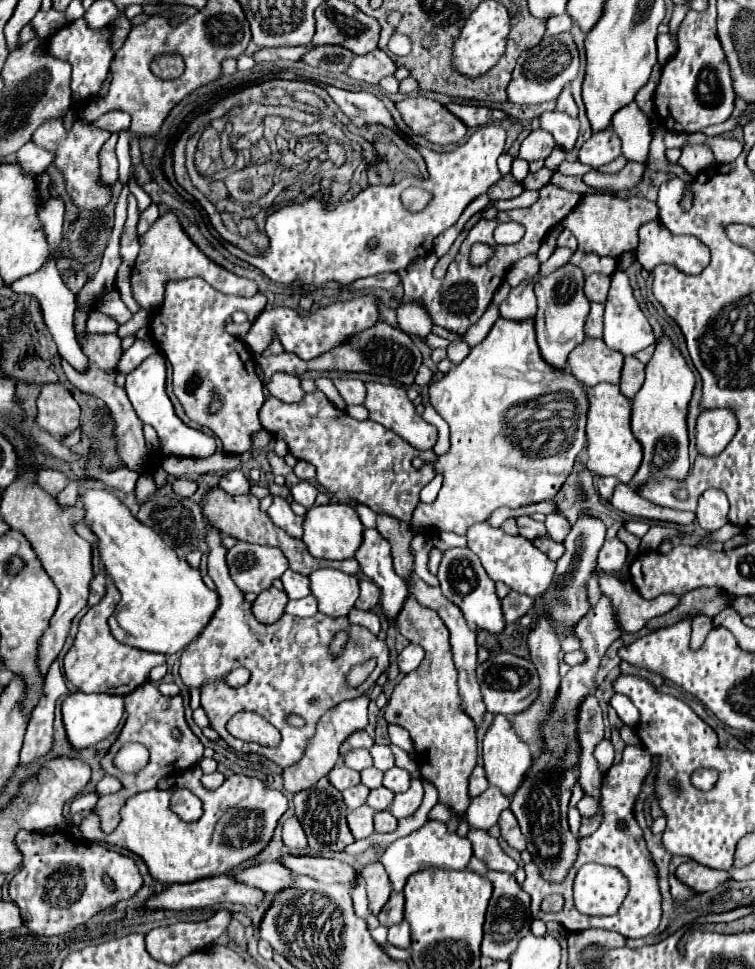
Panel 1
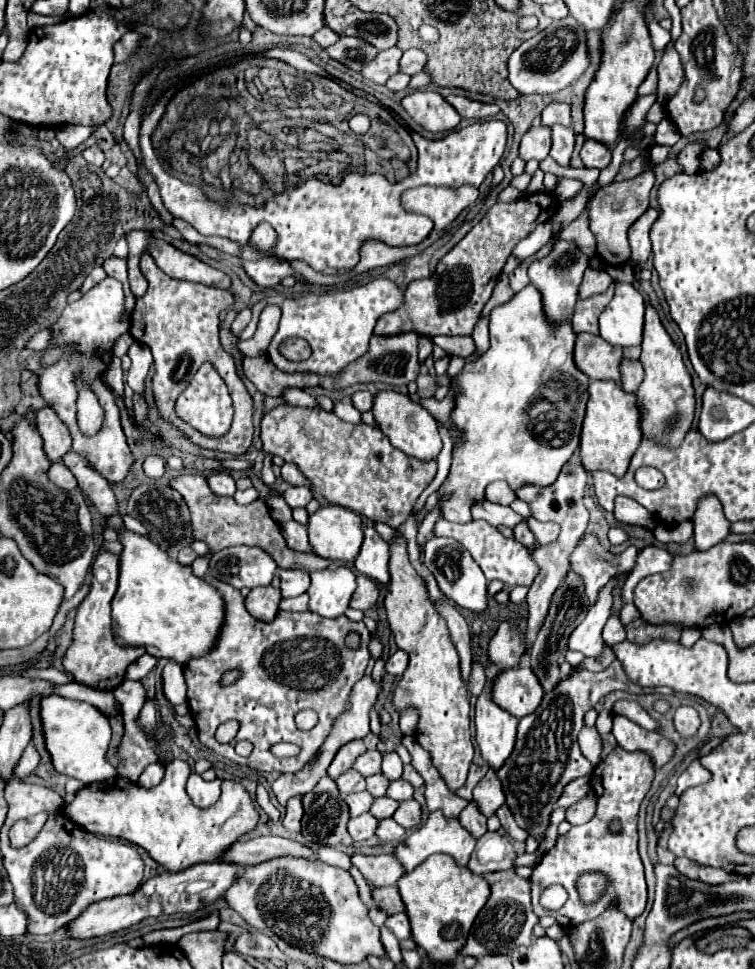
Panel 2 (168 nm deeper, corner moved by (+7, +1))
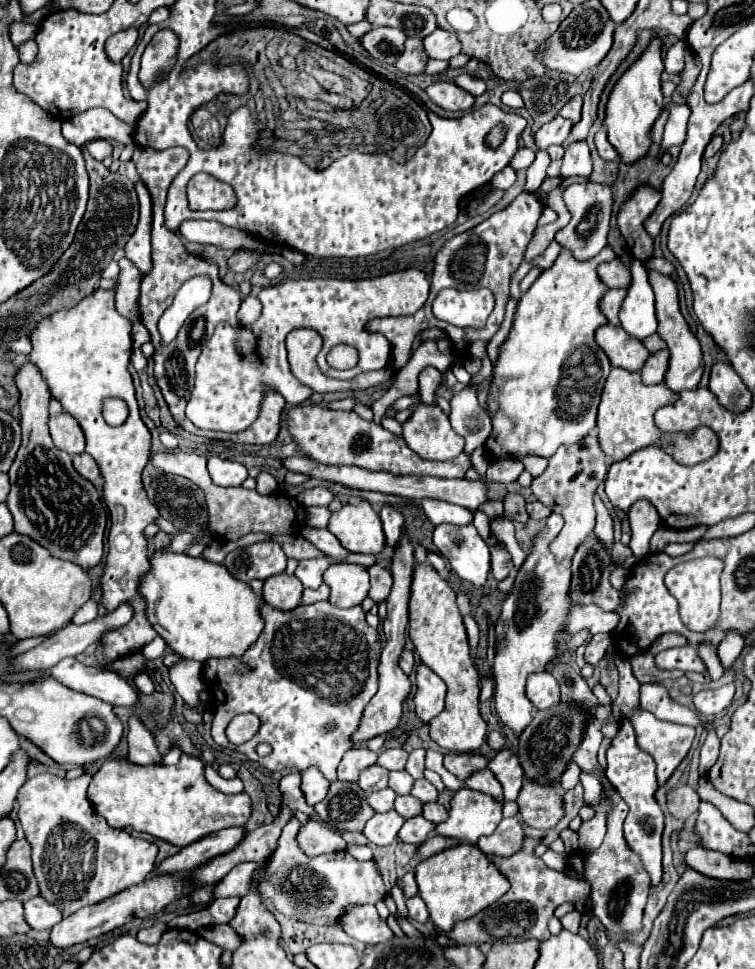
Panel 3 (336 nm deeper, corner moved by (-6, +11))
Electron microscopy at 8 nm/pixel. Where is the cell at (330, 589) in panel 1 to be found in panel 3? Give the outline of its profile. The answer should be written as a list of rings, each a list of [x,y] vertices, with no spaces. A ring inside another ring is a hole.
[[[338,562],[332,564],[324,572],[324,584],[330,588],[330,604],[338,608],[352,608],[362,604],[366,598],[370,584],[368,584],[368,568],[360,564],[346,564]]]

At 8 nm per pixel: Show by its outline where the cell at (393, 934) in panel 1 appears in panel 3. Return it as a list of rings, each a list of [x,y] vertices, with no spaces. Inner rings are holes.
[[[414,896],[410,900],[406,900],[406,906],[408,906],[408,912],[410,912],[410,918],[420,922],[420,924],[426,924],[430,918],[428,918],[428,910],[426,910],[426,904],[422,902],[420,896]]]

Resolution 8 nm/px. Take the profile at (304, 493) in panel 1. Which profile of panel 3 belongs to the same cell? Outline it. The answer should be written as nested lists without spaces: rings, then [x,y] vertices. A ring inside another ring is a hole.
[[[316,486],[310,490],[304,490],[296,496],[296,500],[304,506],[328,506],[334,498],[334,492],[326,486]]]

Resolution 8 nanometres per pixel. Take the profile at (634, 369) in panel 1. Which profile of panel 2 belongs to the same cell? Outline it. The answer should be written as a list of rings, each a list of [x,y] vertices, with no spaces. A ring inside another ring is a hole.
[[[623,360],[621,362],[621,386],[625,392],[635,392],[643,382],[643,364],[639,360]]]

